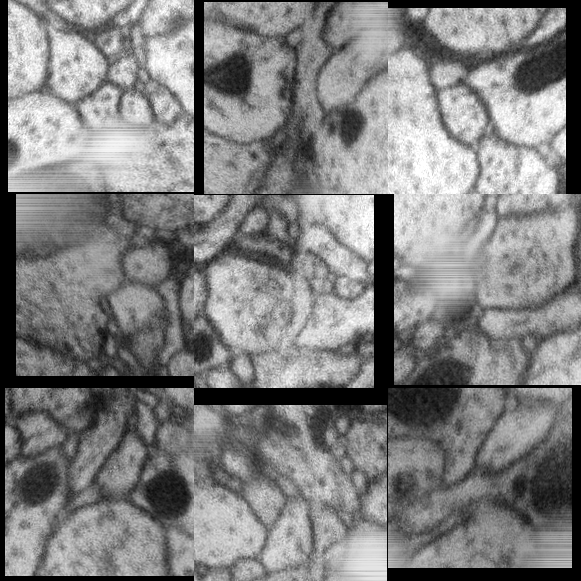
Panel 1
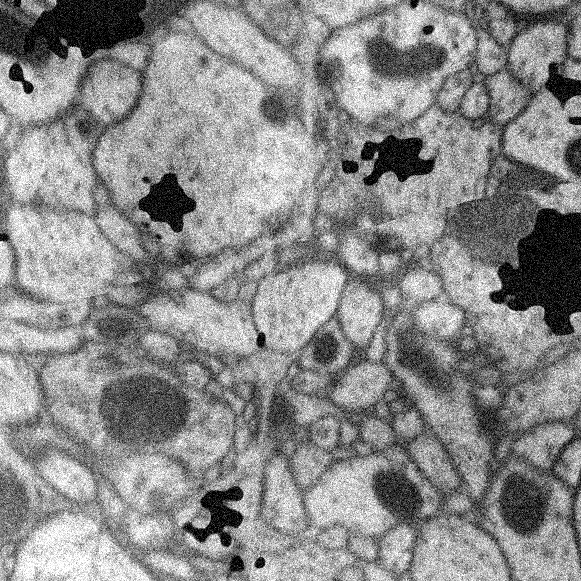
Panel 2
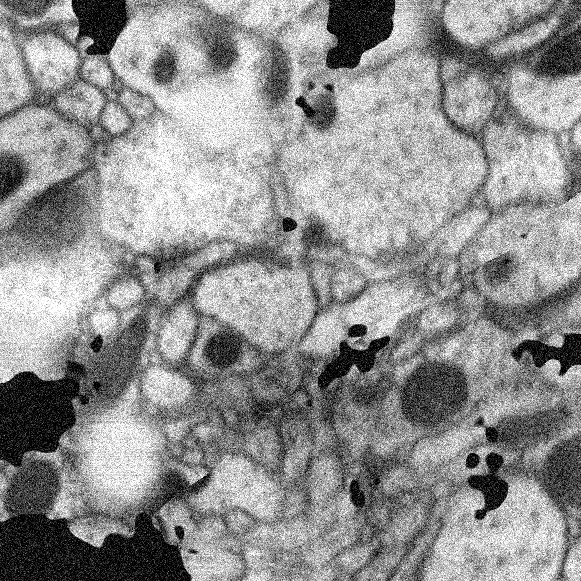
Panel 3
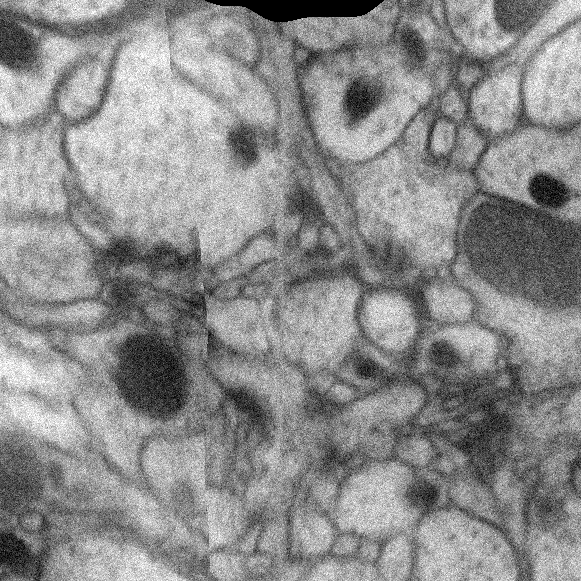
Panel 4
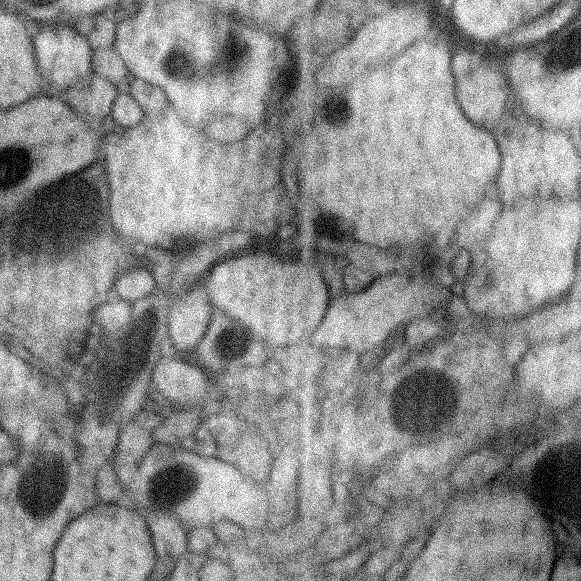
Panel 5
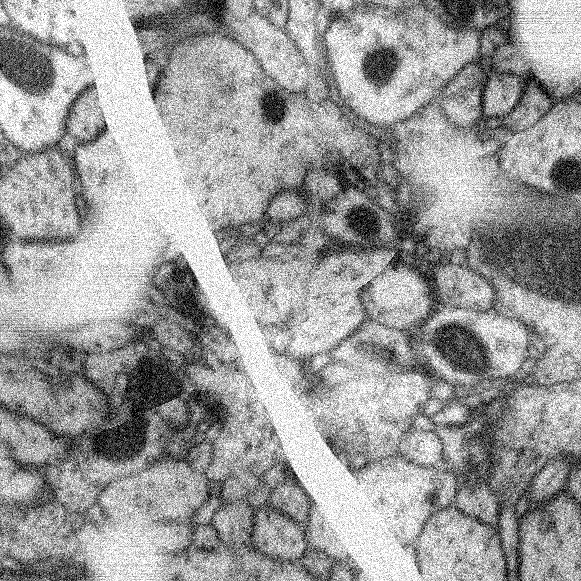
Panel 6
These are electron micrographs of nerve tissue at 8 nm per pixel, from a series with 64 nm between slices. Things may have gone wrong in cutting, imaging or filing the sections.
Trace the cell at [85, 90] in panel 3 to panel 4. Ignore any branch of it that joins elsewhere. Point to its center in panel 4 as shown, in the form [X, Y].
[469, 145]

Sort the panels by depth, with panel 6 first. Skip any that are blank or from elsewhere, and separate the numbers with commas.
6, 4, 1, 2, 5, 3

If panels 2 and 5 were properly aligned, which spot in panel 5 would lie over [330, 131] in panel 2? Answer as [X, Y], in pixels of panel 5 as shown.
[284, 139]

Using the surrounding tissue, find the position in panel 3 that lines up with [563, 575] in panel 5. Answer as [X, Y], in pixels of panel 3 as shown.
[574, 566]

